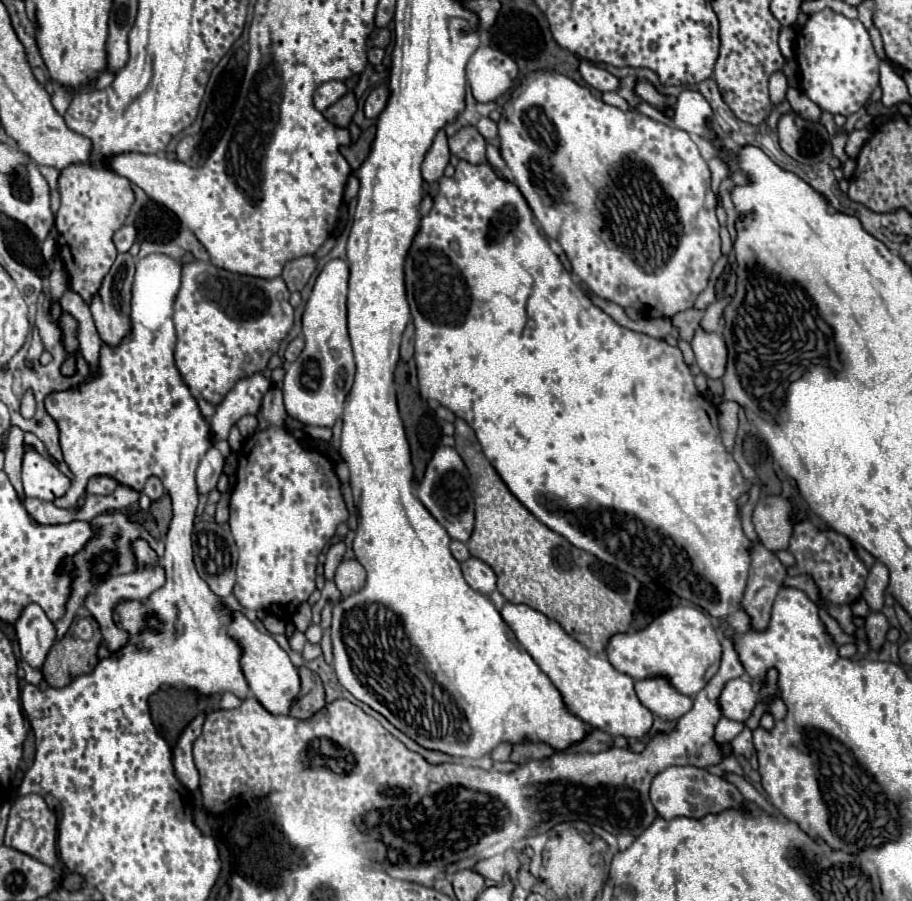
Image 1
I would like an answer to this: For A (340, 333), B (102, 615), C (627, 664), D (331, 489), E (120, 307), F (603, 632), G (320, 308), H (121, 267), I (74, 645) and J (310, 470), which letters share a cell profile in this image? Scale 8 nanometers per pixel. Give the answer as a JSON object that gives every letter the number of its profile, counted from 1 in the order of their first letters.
{"A":1,"B":2,"C":3,"D":4,"E":5,"F":6,"G":1,"H":5,"I":7,"J":4}

